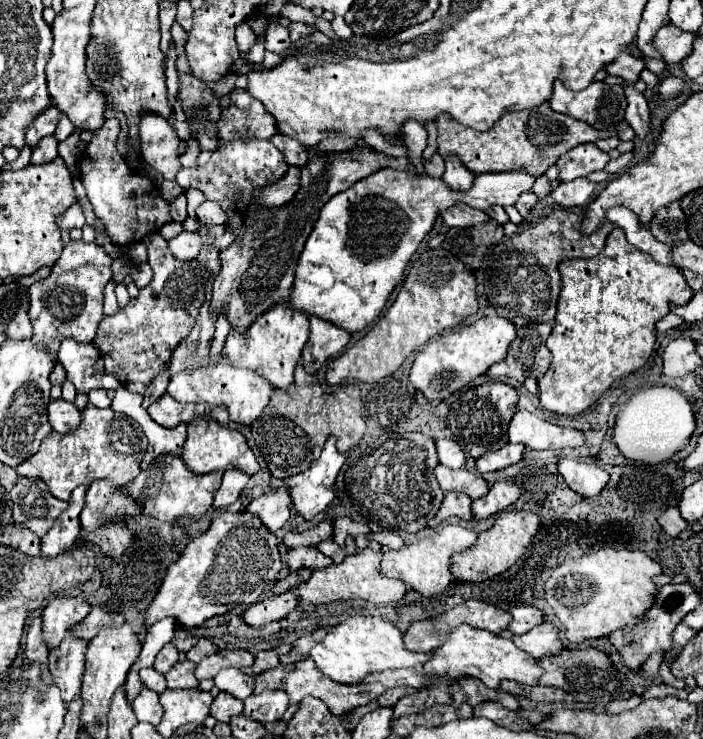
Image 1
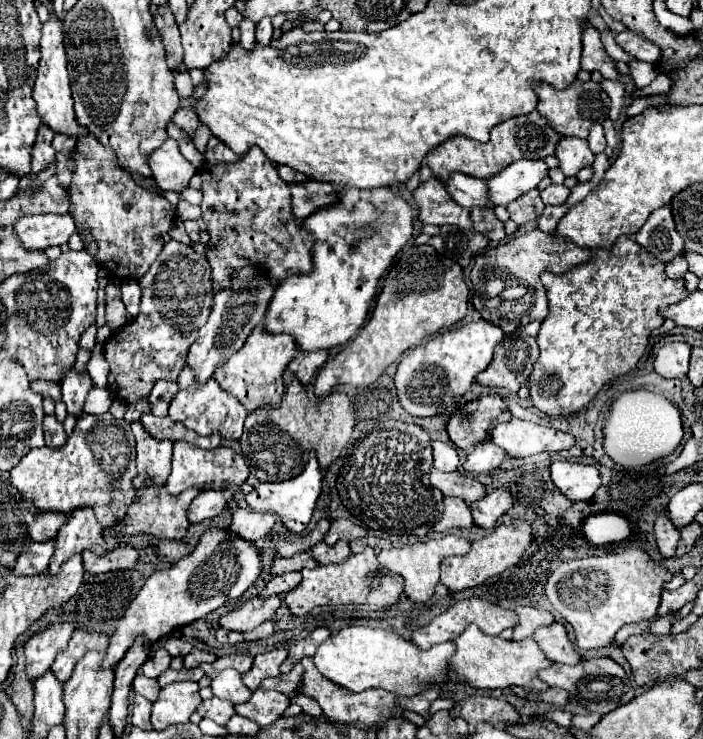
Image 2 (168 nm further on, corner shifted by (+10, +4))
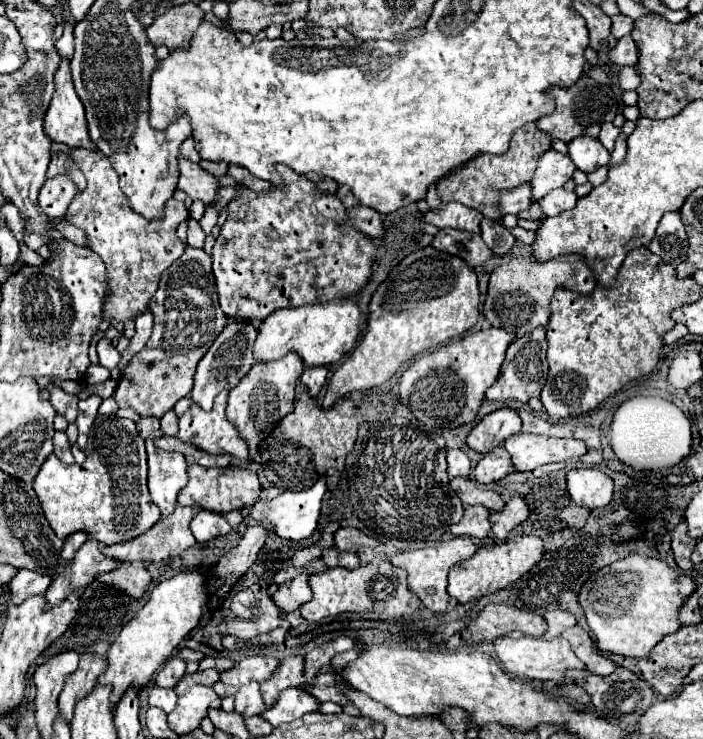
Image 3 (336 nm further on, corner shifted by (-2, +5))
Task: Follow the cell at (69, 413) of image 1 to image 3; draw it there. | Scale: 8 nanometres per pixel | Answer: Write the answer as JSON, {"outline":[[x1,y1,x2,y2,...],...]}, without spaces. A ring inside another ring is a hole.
{"outline":[[56,431,56,435,54,435,54,455,68,465,74,463,74,455,70,451,70,441,64,431]]}

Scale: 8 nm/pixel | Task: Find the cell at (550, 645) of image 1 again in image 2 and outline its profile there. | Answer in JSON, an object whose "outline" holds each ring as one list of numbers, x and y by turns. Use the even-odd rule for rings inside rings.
{"outline":[[554,622,552,626,546,626,546,628,538,628,532,638,538,642,542,652,554,662,562,662,562,664,570,664,570,666,576,666,582,662,582,656,576,652,576,646,568,638,566,628,558,622]]}

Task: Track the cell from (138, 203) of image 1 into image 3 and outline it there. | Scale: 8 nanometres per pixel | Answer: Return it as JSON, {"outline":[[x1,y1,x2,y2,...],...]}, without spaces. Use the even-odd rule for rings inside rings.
{"outline":[[74,149,74,163,82,169,88,185,86,189,70,203,66,217,70,223,80,227,88,237,88,249,98,253,104,259,108,275,108,301,104,303,104,319,128,319,138,317,154,291,158,289,160,275,170,267,182,253,184,243,176,235,176,227,188,219,188,209,182,201,168,199,164,205,164,215,158,219,146,219,130,209,128,197,120,191,118,175,112,169,108,157,98,149]]}

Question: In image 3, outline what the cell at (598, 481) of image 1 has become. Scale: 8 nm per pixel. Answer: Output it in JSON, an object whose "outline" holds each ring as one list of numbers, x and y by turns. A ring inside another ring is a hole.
{"outline":[[596,467,570,469,566,475,570,497,576,505,598,509,612,501,614,481]]}

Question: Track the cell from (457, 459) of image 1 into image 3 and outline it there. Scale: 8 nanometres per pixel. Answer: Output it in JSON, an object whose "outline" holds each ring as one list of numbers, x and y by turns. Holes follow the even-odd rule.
{"outline":[[448,449,448,475,450,477,470,475,470,459,462,449]]}

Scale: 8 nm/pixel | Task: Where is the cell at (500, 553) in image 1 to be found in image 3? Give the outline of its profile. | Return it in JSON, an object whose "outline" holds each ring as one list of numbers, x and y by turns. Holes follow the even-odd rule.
{"outline":[[516,535,516,537,506,539,502,543,484,545,470,559,464,559,450,569,448,593,450,593,450,597,454,597,460,603,466,603,470,599,478,599,482,595,490,595,490,593,514,583,524,573,528,573,542,559,542,553,544,553,542,539,536,535]]}

